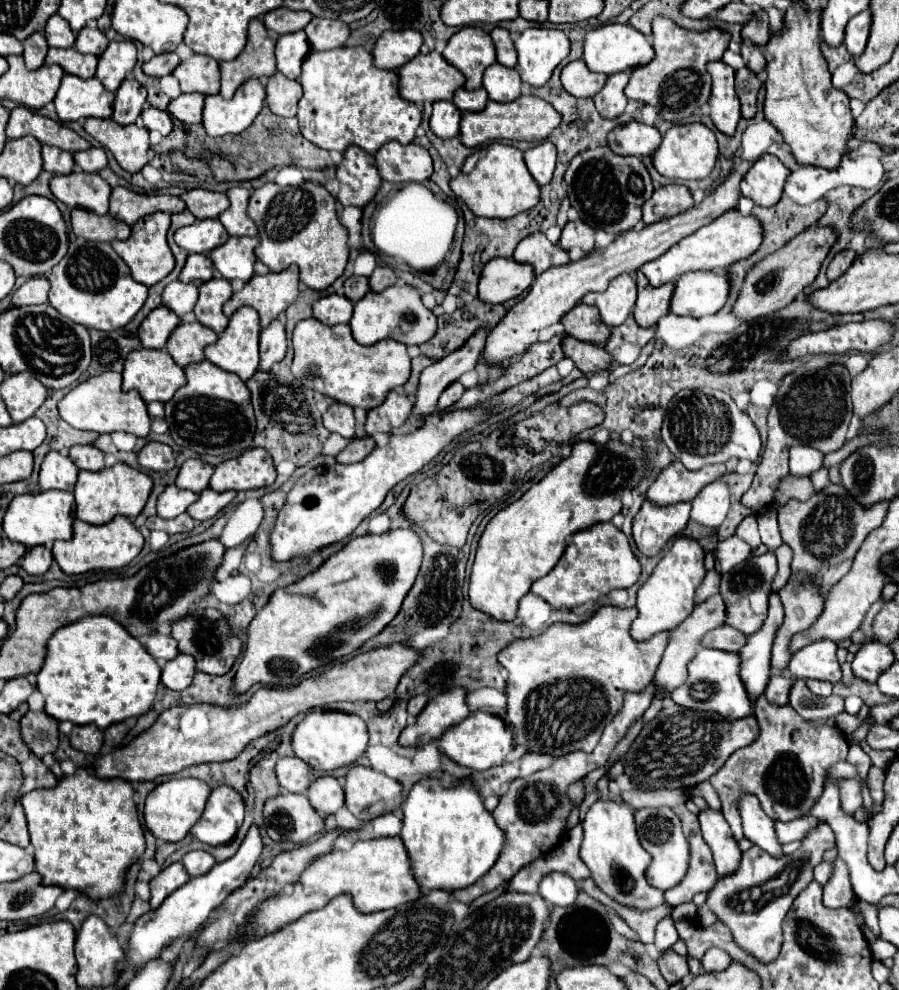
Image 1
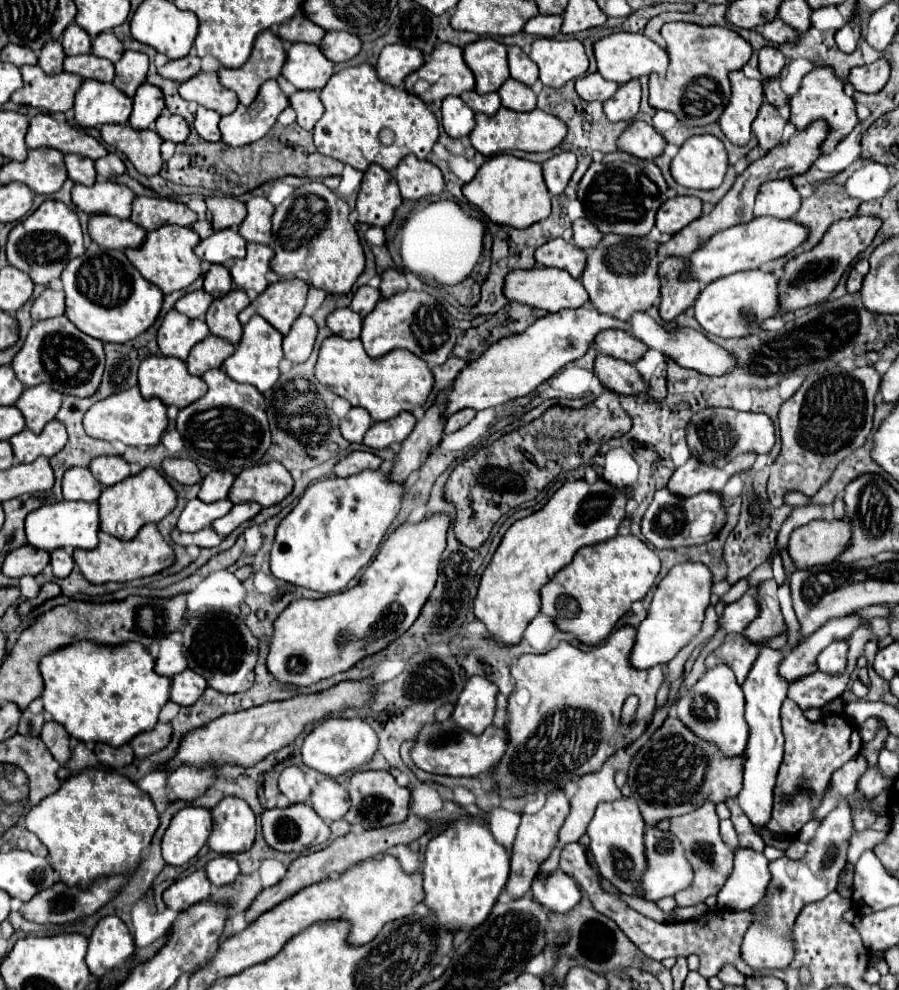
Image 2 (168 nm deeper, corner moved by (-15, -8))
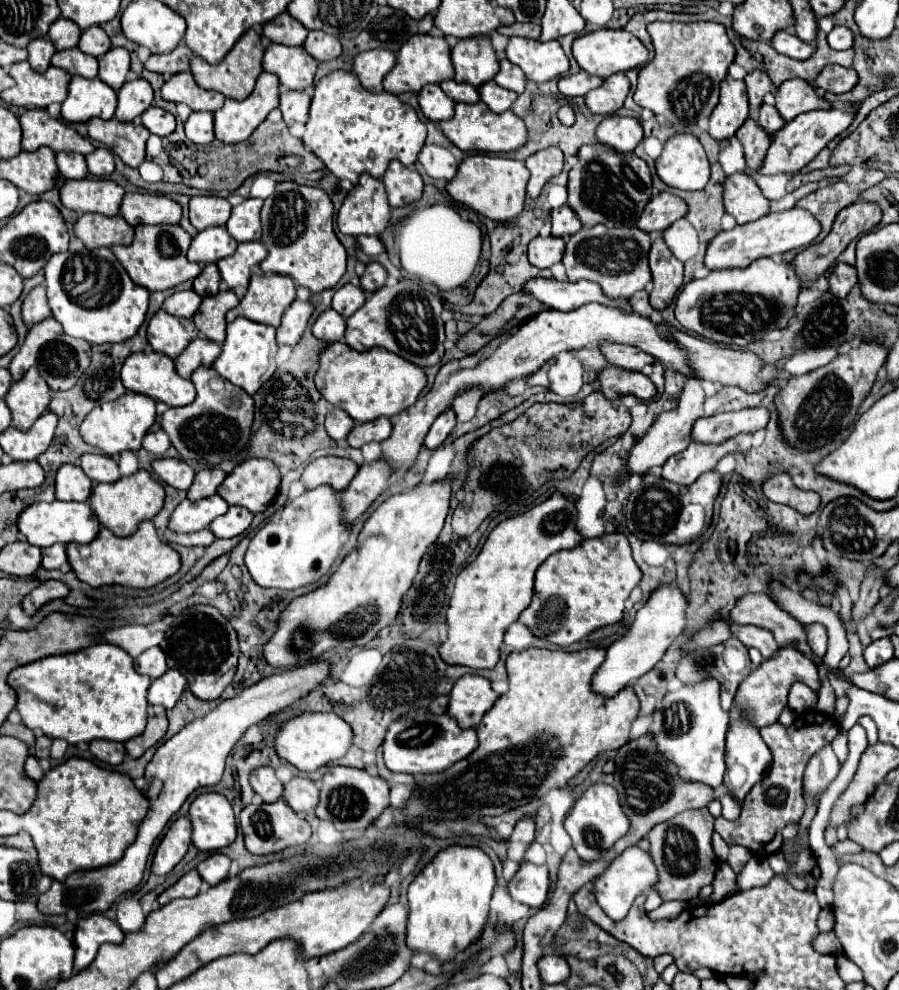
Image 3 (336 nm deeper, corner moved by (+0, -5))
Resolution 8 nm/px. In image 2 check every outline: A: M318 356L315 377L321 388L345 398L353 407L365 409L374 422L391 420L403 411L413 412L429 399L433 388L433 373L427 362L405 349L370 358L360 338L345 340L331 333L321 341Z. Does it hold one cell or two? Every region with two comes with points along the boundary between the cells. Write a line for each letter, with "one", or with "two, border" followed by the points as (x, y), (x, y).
A: one

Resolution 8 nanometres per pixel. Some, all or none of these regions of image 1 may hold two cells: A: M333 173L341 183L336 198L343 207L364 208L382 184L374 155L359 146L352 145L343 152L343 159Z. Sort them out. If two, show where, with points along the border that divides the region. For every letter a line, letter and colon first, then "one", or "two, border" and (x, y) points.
A: one

